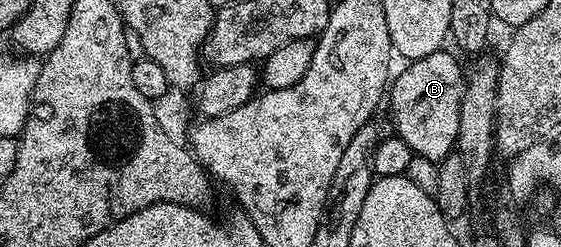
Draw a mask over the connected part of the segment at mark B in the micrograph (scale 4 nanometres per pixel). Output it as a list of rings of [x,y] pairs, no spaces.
[[[445,49],[432,52],[422,59],[411,61],[402,75],[393,79],[388,90],[388,106],[394,117],[393,133],[408,144],[415,154],[428,160],[440,163],[457,147],[458,129],[460,128],[460,104],[462,103],[462,87],[464,85],[464,66],[461,66]]]

